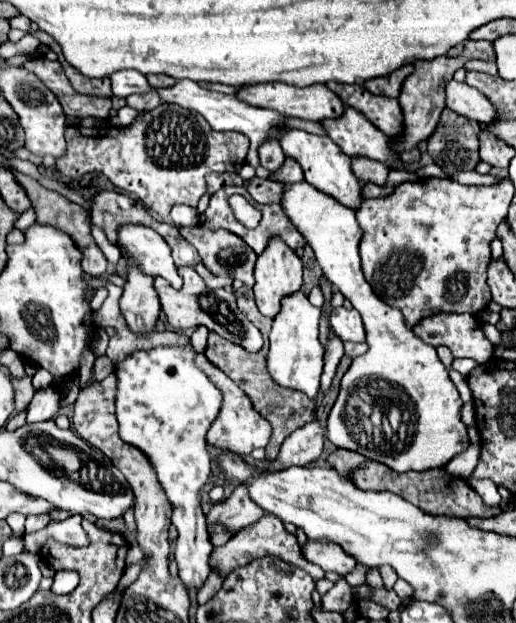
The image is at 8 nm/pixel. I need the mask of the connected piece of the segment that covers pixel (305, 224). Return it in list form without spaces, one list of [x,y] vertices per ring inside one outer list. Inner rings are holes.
[[[286,184],[282,208],[312,246],[324,276],[352,302],[352,306],[360,312],[366,328],[368,352],[354,358],[342,378],[340,394],[328,416],[326,438],[336,448],[360,452],[366,458],[382,462],[396,472],[422,472],[448,464],[454,456],[470,446],[466,424],[460,416],[460,394],[448,376],[448,368],[440,362],[436,348],[424,344],[410,328],[406,328],[402,312],[378,300],[378,296],[374,296],[372,288],[366,284],[358,256],[358,240],[362,236],[362,228],[356,220],[356,212],[308,184]],[[370,376],[404,388],[404,392],[412,398],[418,414],[414,434],[406,434],[406,438],[400,440],[388,440],[384,434],[376,434],[374,424],[370,422],[372,400],[368,400],[362,388],[362,380]]]

